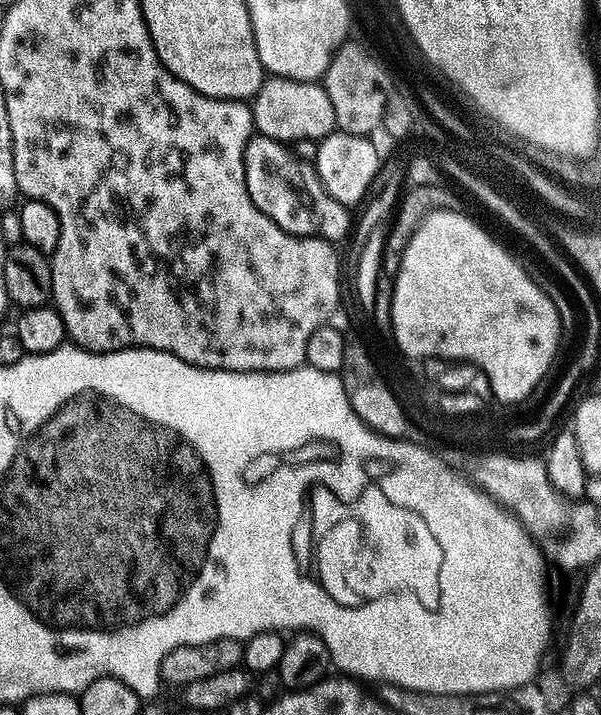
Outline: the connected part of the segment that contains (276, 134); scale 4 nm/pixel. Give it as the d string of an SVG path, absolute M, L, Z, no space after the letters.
M269 75L256 92L250 107L255 131L271 140L319 142L331 132L337 131L334 106L330 106L330 98L326 94L323 83L320 82L291 80L285 76Z

